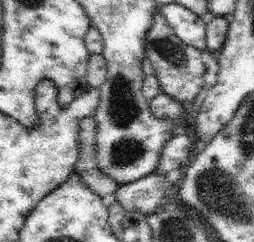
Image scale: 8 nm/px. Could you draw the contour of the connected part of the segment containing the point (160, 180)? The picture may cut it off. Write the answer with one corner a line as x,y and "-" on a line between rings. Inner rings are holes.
148,174
138,181
120,186
113,193
117,202
127,212
140,212
149,216
159,209
158,204
164,197
166,189
170,189
172,183
162,174

